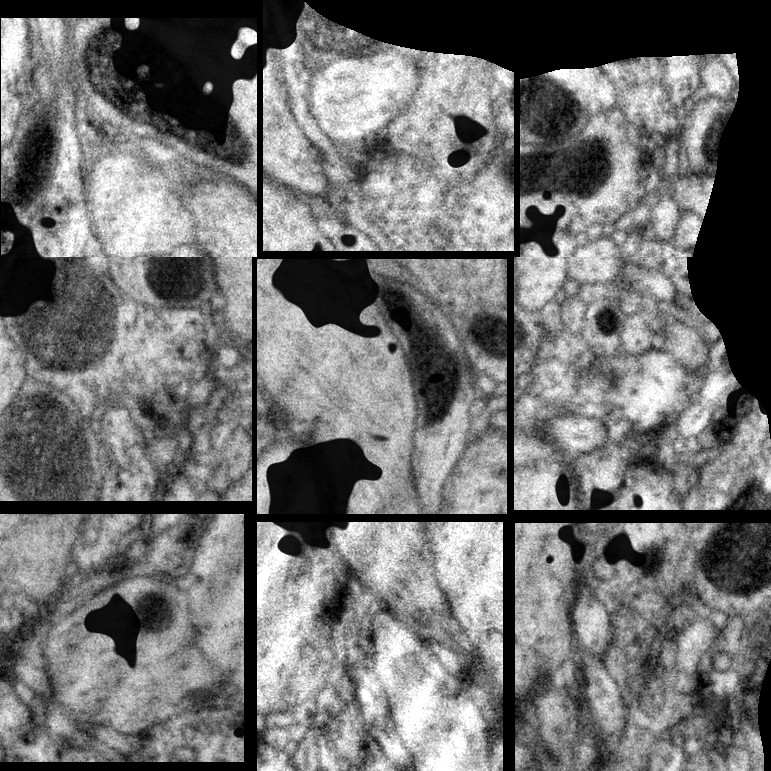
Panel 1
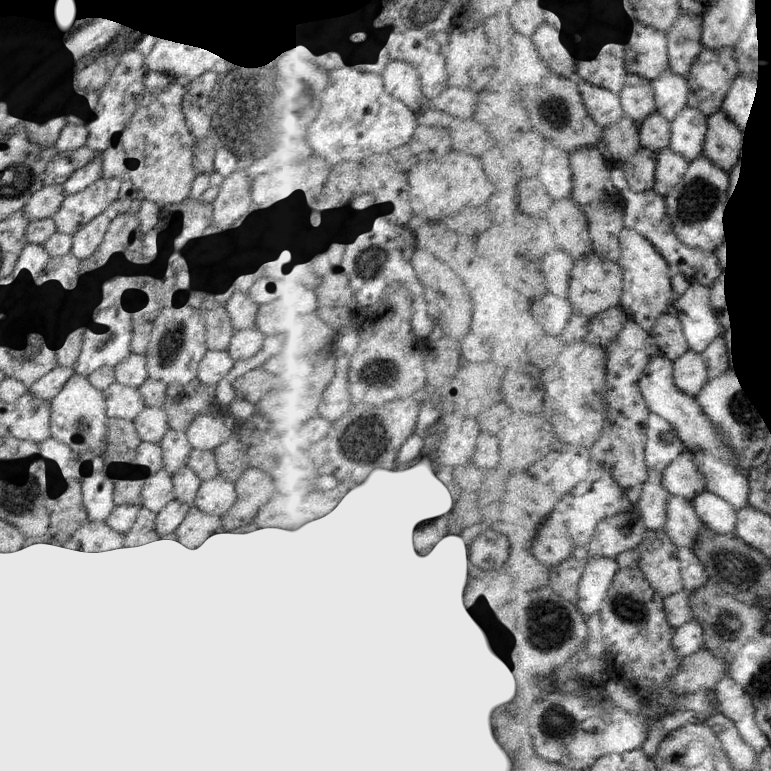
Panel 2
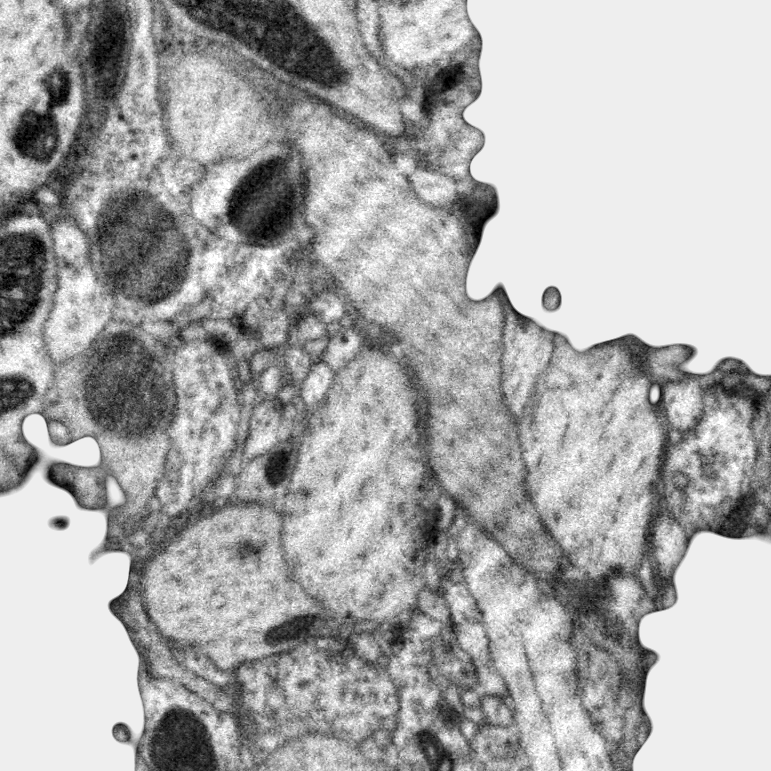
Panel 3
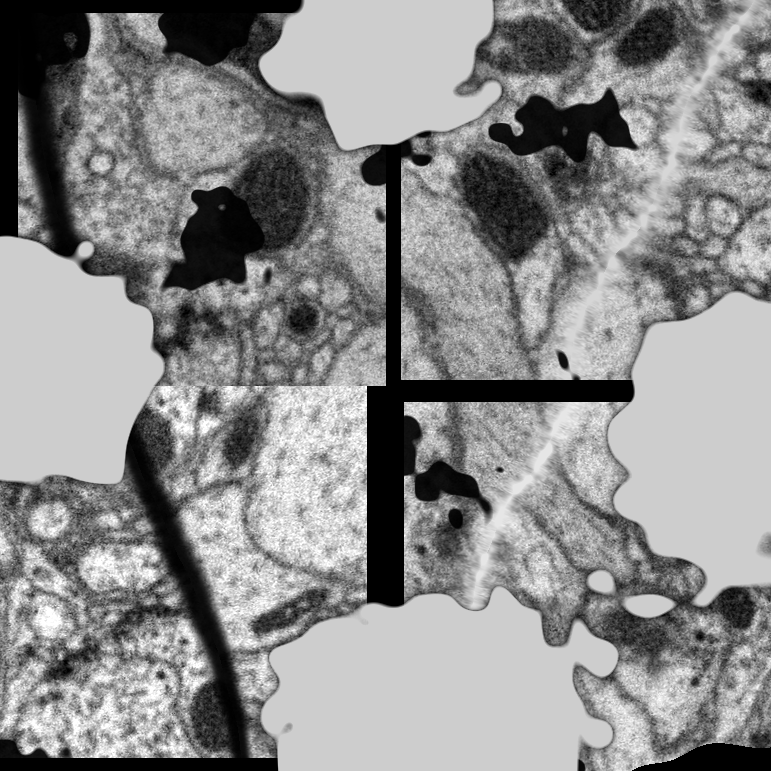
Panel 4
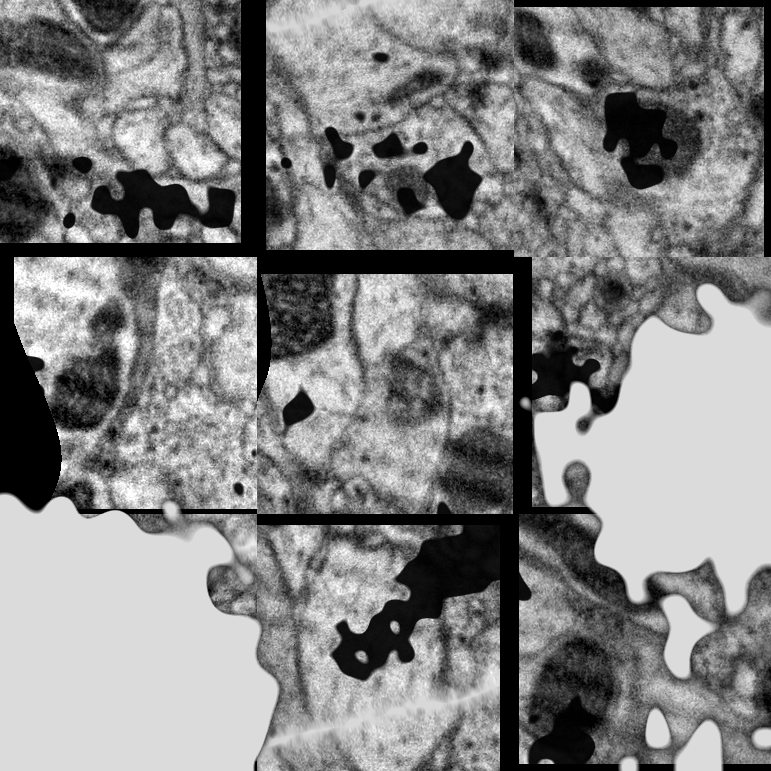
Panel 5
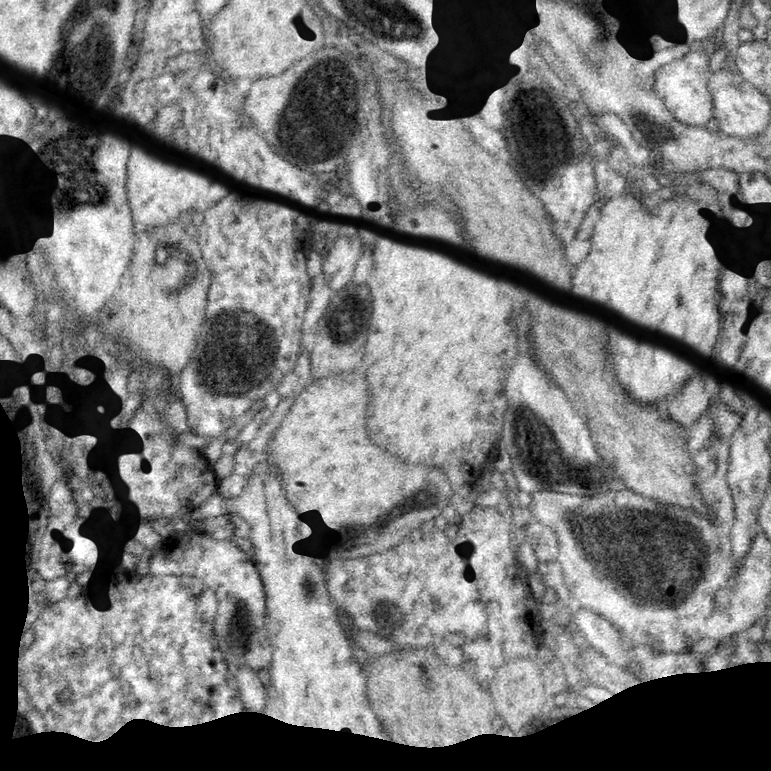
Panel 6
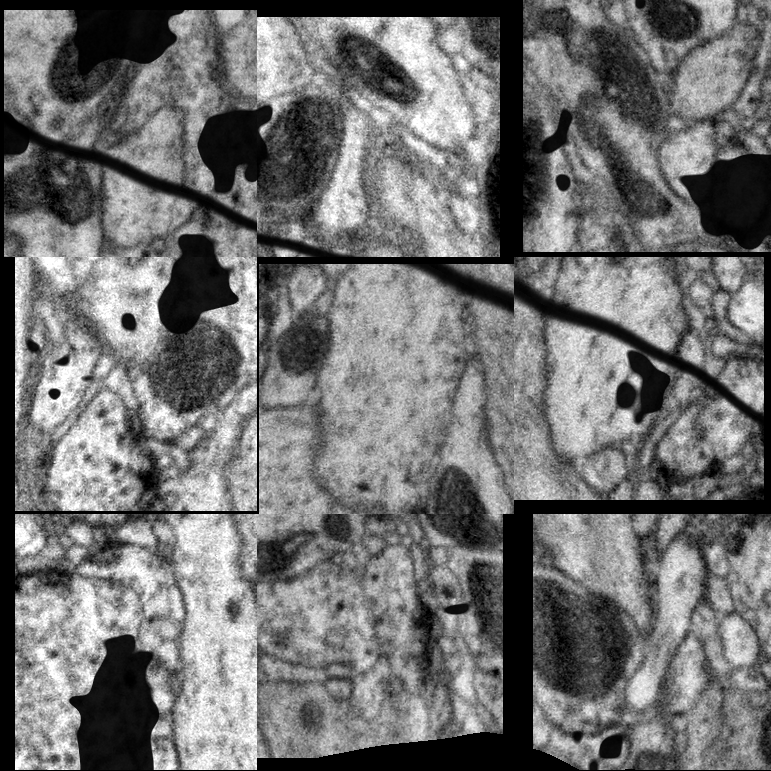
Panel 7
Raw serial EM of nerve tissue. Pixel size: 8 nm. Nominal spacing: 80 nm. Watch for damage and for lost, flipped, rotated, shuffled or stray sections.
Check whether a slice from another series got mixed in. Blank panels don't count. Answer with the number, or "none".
2

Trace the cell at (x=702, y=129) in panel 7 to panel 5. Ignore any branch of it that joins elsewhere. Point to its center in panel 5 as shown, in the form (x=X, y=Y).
(x=139, y=134)

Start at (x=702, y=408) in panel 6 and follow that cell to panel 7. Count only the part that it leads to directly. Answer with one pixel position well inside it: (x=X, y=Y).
(x=605, y=472)

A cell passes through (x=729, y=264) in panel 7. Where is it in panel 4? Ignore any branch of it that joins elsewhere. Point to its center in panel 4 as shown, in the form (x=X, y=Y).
(x=724, y=215)

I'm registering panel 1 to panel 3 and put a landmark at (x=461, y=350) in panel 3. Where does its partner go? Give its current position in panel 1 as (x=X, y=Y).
(x=380, y=429)

